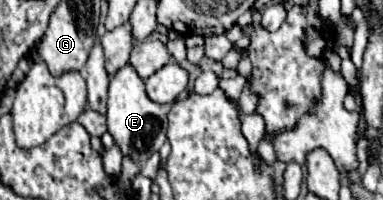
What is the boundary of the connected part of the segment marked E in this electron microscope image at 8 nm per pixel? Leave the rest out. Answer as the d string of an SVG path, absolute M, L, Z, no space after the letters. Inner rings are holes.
M126 63L122 69L118 69L110 77L110 89L108 89L108 131L114 137L114 141L120 145L124 155L130 155L136 163L144 165L146 159L156 153L162 143L166 141L166 123L168 123L168 111L170 105L154 103L146 95L144 79L134 71L130 63Z

